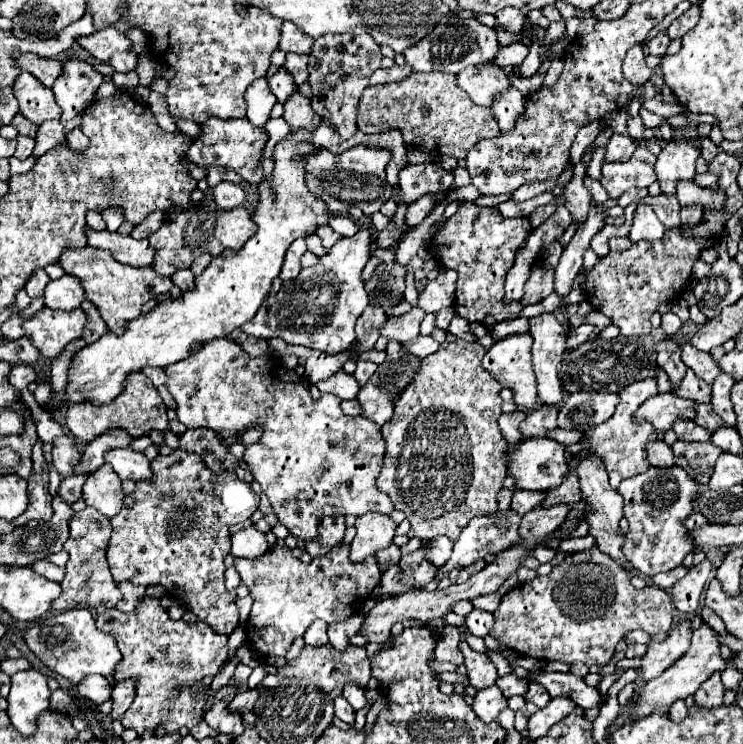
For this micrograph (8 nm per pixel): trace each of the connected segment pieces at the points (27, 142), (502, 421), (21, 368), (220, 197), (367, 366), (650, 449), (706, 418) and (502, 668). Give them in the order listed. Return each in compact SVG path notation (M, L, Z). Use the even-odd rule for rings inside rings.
M19 135L19 137L17 137L15 157L17 157L17 159L27 159L27 157L31 157L31 155L33 155L33 139Z
M513 411L513 413L503 413L499 419L497 419L497 423L499 423L499 429L501 429L501 435L505 437L505 441L509 443L509 445L515 445L519 439L521 439L521 435L519 435L519 423L525 419L527 415L523 415L523 411Z
M13 365L13 367L11 367L9 383L11 383L17 391L25 389L25 387L27 387L31 381L35 381L35 379L37 379L37 375L35 375L33 367L29 367L29 365Z
M219 183L213 189L213 199L219 209L229 211L229 209L239 207L245 201L245 191L235 183Z
M357 361L357 381L359 381L359 385L363 387L365 383L367 383L367 379L373 375L377 371L377 365L375 363L369 363L369 361Z
M651 441L647 445L647 459L653 467L673 467L673 451L663 441Z
M703 403L703 405L695 405L695 411L697 411L697 417L693 419L697 425L705 427L707 431L715 433L721 425L723 425L723 419L719 419L719 415L711 409L709 403Z
M488 650L488 657L495 663L498 676L504 676L505 674L513 673L513 667L509 661L503 657L500 653Z

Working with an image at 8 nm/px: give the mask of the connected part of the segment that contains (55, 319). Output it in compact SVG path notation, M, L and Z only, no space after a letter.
M43 307L33 319L23 323L25 337L41 353L43 359L57 357L63 347L83 333L85 315L81 309L75 311L51 311Z

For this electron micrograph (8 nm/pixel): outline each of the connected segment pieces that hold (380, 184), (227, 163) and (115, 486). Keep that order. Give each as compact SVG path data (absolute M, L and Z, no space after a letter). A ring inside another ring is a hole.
M355 145L341 155L333 155L321 147L311 159L307 159L307 185L319 199L327 203L331 213L345 213L347 207L357 205L365 215L379 211L379 207L391 199L393 187L387 183L385 167L391 159L391 151Z
M211 117L207 123L201 125L201 137L193 141L193 145L187 151L187 159L195 163L197 167L227 167L239 173L247 183L257 185L263 179L263 169L261 169L261 159L263 159L263 149L269 141L269 135L265 129L255 127L249 123L249 119L215 119Z
M109 463L91 473L83 485L83 499L89 507L99 509L109 519L123 507L123 487L119 475Z

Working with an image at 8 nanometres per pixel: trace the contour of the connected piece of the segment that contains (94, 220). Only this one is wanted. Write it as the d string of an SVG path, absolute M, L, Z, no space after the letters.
M88 211L86 215L86 224L90 228L100 231L106 229L106 224L102 219L102 216L97 211Z

